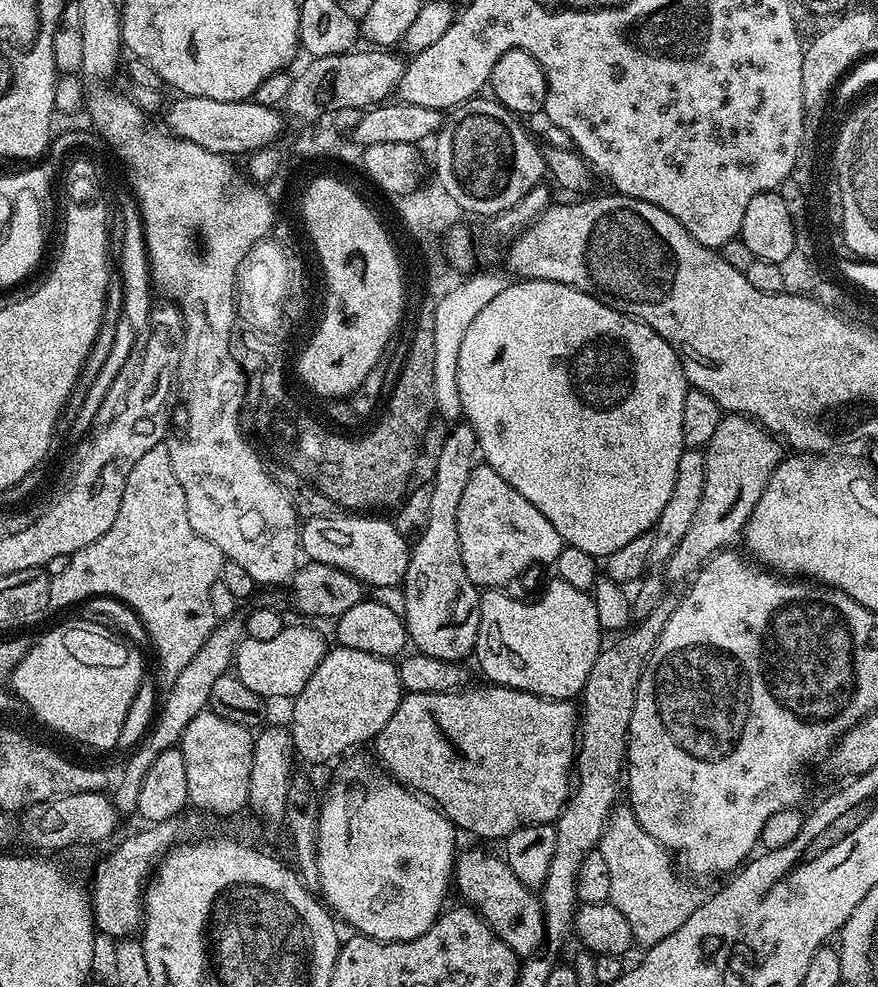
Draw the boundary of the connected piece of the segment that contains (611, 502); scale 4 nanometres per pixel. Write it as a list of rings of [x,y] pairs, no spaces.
[[[517,279],[512,283],[509,283],[502,290],[502,294],[498,294],[498,298],[491,300],[491,302],[480,311],[478,318],[474,318],[470,330],[466,330],[466,339],[462,341],[462,351],[458,354],[458,394],[460,395],[460,410],[463,419],[474,430],[478,452],[482,457],[483,463],[491,466],[507,484],[514,486],[514,490],[518,490],[518,494],[522,494],[522,498],[526,498],[526,502],[533,504],[550,522],[550,526],[554,526],[554,530],[558,530],[558,534],[564,539],[565,544],[578,546],[578,550],[586,550],[586,554],[597,558],[607,558],[623,553],[622,550],[627,544],[634,543],[643,532],[651,533],[653,529],[655,529],[658,518],[662,514],[662,506],[666,506],[666,502],[670,502],[670,490],[674,490],[674,474],[678,474],[678,458],[686,450],[684,446],[684,435],[682,434],[682,402],[686,400],[686,394],[688,393],[690,385],[684,377],[680,360],[676,356],[676,351],[674,351],[658,333],[654,330],[650,330],[650,326],[638,322],[633,316],[627,316],[618,310],[614,310],[610,306],[606,306],[597,296],[586,294],[582,290],[578,290],[573,284],[550,282],[549,280],[521,279]]]

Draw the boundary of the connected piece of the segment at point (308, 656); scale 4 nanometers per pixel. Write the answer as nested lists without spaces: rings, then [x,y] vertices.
[[[296,624],[286,626],[282,634],[269,638],[267,642],[258,642],[247,638],[236,645],[236,658],[234,661],[234,675],[243,684],[250,686],[254,694],[265,698],[271,696],[288,696],[295,698],[306,686],[310,674],[318,670],[326,651],[326,643],[312,628],[303,628]]]

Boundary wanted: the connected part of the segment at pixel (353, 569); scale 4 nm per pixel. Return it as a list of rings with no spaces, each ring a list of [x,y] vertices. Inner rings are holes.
[[[372,514],[340,515],[344,516],[316,516],[305,524],[303,521],[299,529],[303,555],[313,564],[346,570],[346,574],[358,578],[369,589],[399,589],[406,578],[410,562],[409,537],[398,534],[391,519],[375,520],[377,517]]]

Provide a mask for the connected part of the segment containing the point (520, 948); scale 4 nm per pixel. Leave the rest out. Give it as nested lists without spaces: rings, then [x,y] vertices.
[[[480,848],[461,851],[454,865],[454,888],[460,891],[464,899],[461,901],[467,907],[475,908],[518,958],[535,957],[539,953],[536,951],[545,947],[544,905],[541,897],[514,878],[514,870],[510,870],[510,866],[499,855],[484,856]]]

